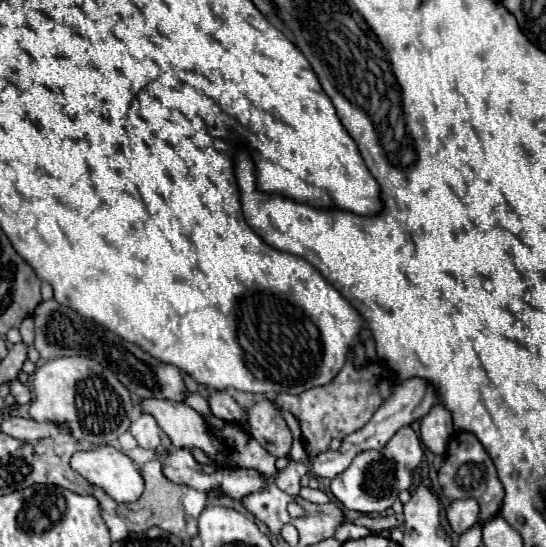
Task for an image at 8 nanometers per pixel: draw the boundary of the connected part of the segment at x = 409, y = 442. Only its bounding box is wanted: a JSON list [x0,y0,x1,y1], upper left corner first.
[330,426,422,514]

